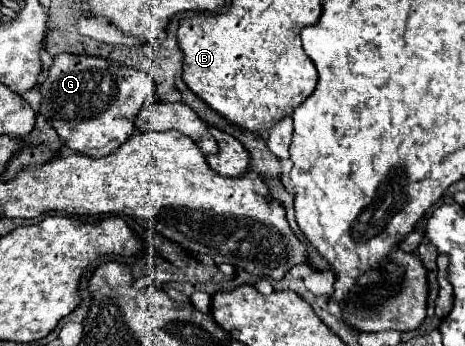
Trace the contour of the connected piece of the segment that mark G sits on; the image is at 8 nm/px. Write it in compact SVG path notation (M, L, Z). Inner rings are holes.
M64 53L54 59L54 67L48 69L40 85L40 93L40 113L54 125L60 139L78 153L104 157L114 153L134 133L132 117L154 95L154 81L144 71L102 57Z

